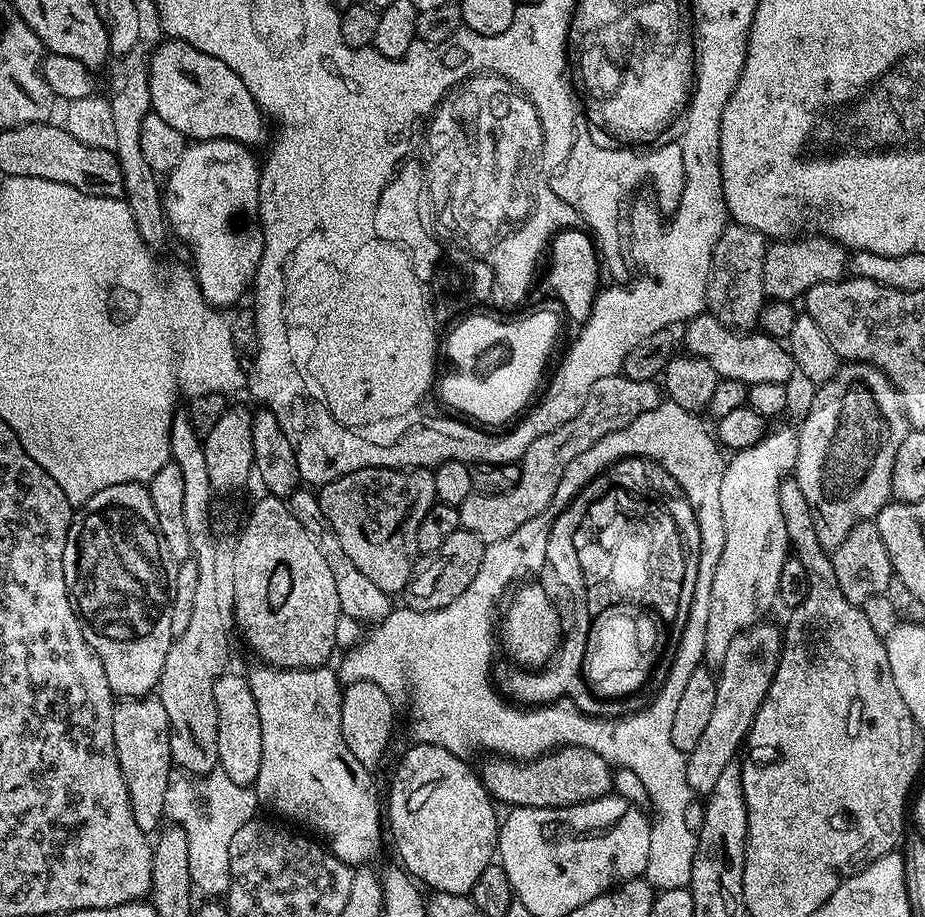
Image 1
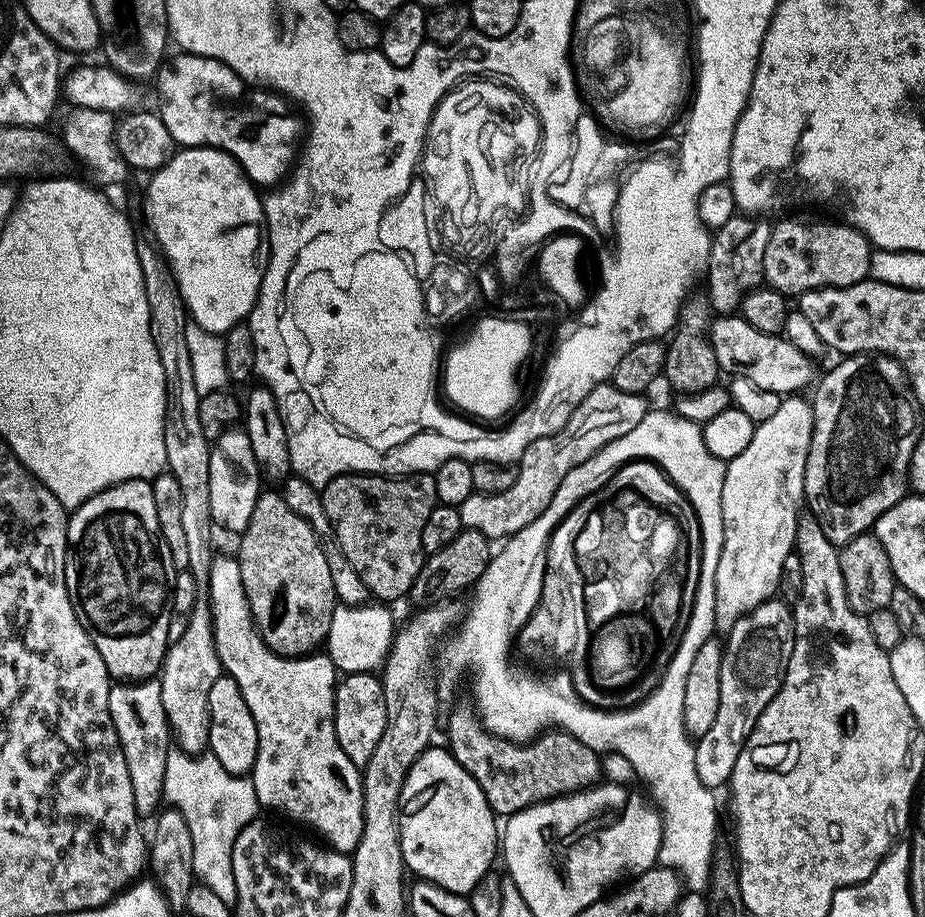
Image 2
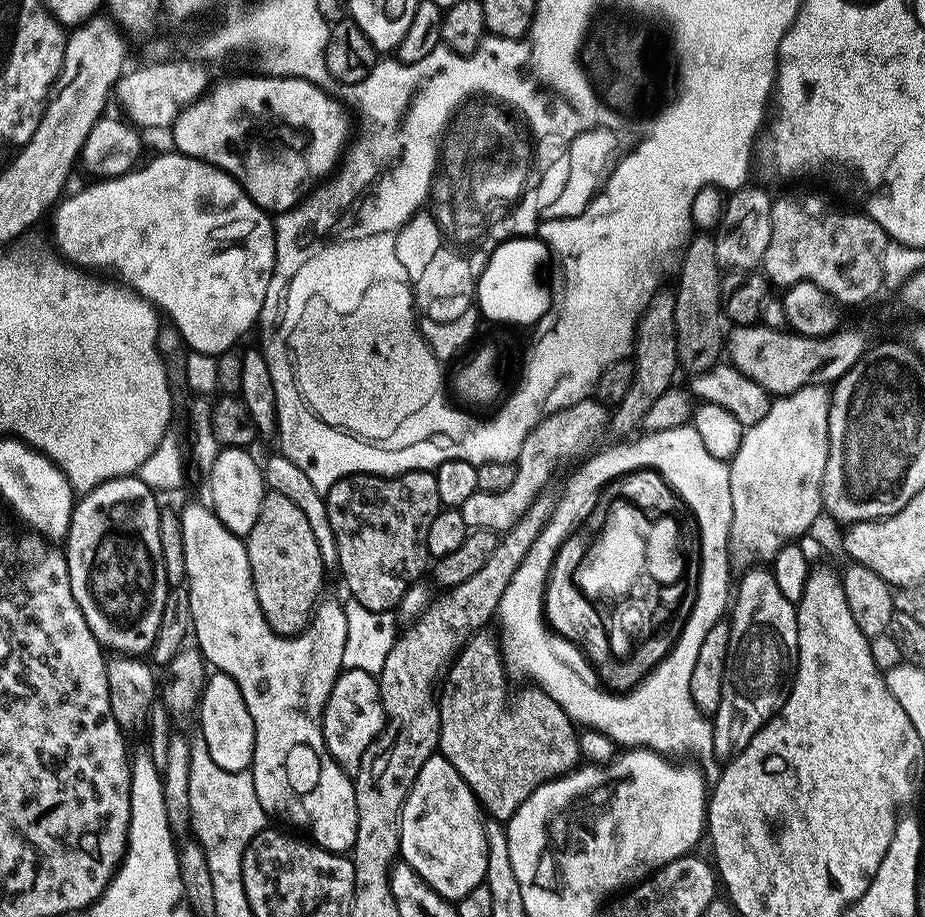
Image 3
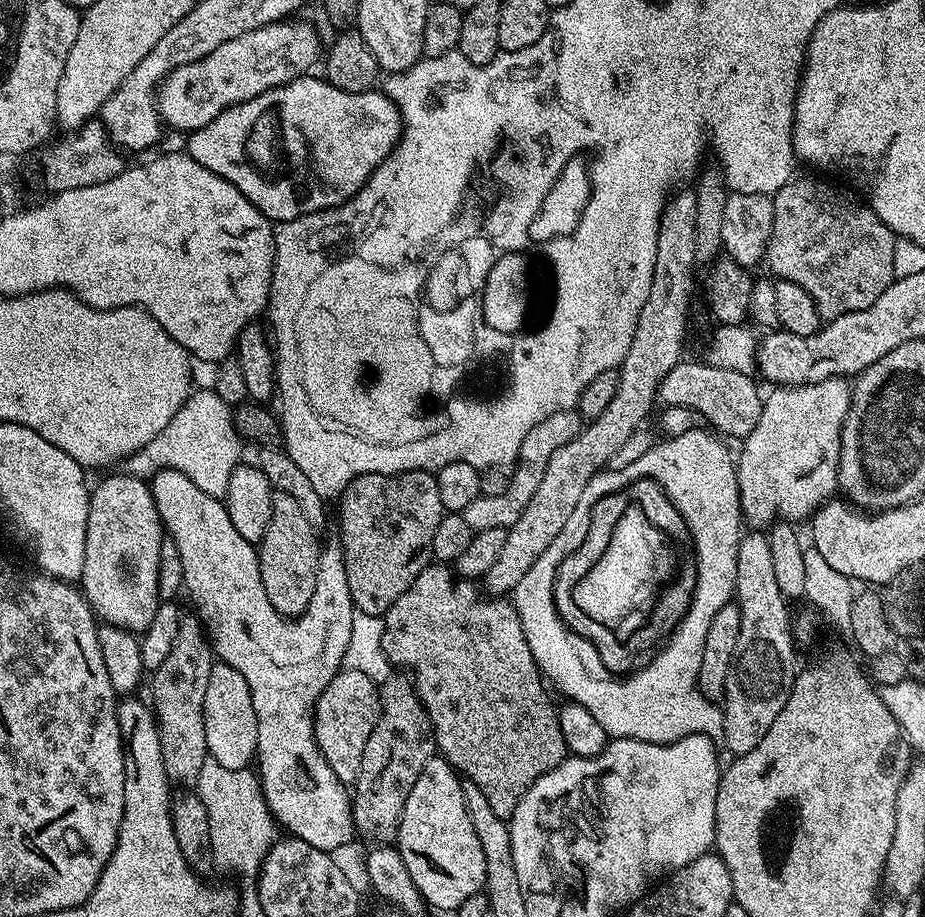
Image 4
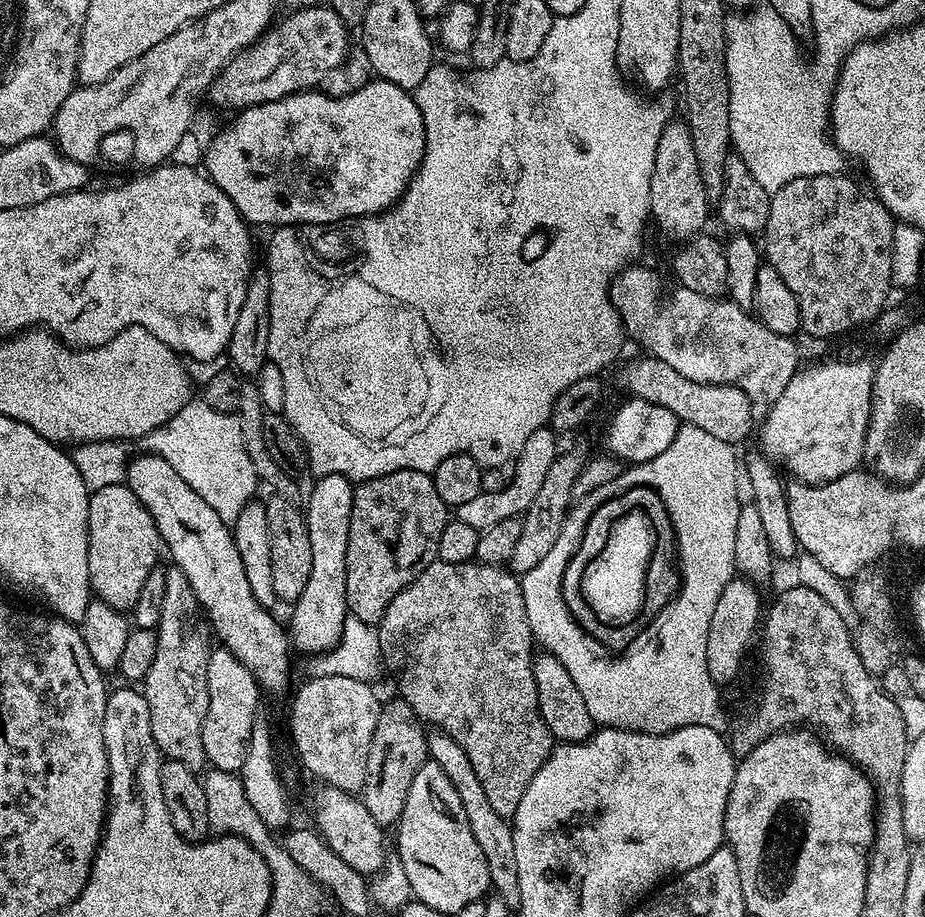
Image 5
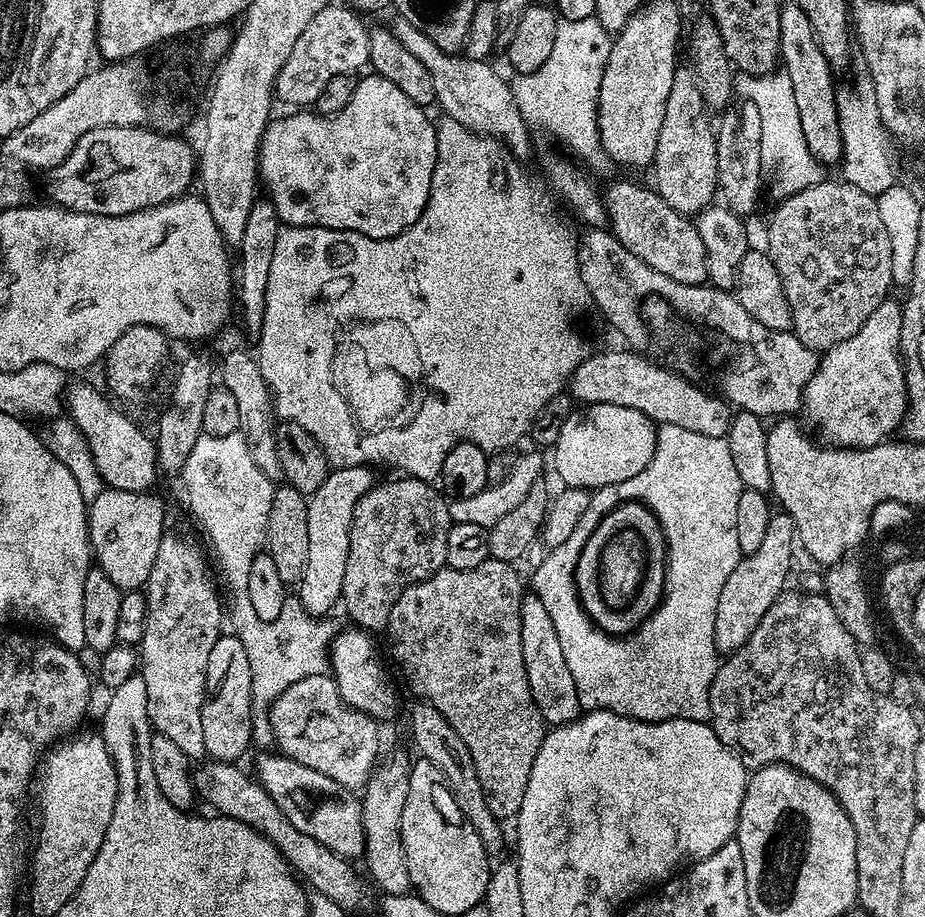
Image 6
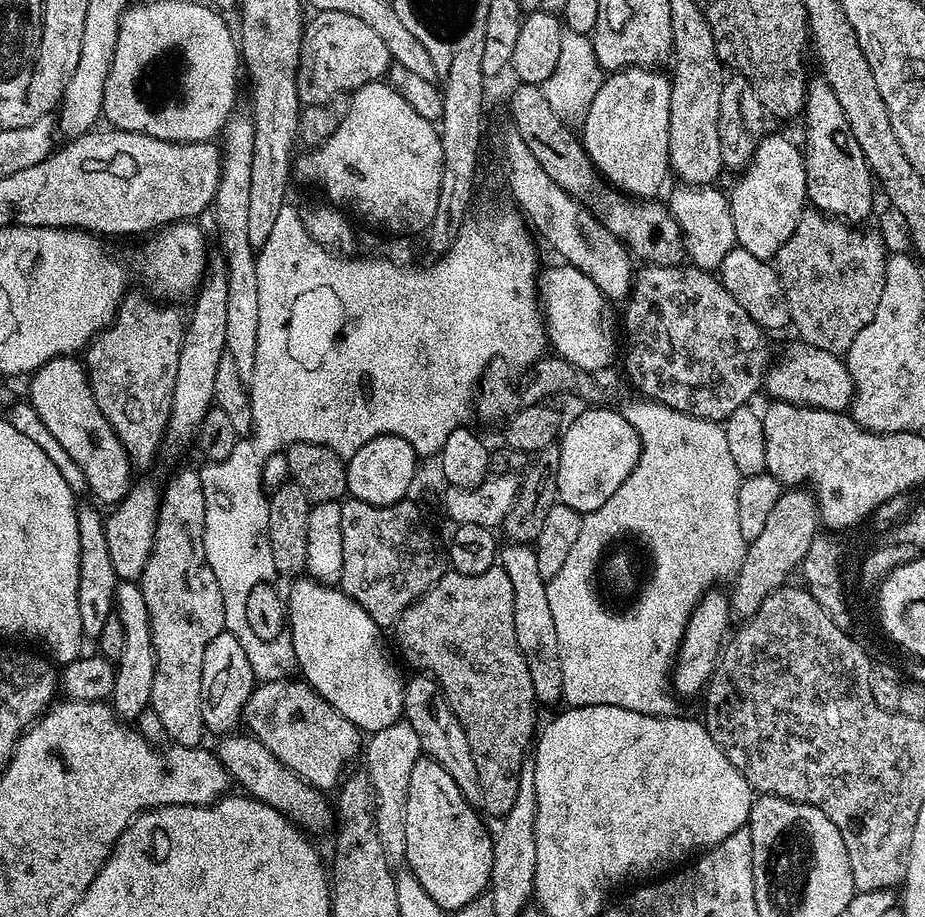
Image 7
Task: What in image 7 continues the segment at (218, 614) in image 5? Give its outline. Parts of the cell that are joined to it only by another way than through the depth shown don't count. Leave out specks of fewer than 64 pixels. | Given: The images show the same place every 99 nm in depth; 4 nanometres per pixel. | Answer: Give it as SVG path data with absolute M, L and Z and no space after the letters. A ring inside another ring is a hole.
M75 355L59 356L46 361L37 372L31 373L31 380L27 399L32 409L40 415L46 430L58 438L58 446L62 446L62 450L66 450L66 454L70 454L70 458L74 458L82 469L82 474L86 474L91 499L96 502L120 501L134 483L134 465L110 422L106 422L102 410L98 410L98 402L94 402L83 363Z

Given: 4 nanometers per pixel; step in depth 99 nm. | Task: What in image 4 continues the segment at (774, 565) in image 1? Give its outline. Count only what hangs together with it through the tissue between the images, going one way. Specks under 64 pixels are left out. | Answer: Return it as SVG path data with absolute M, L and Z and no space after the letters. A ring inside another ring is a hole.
M844 378L834 380L823 380L813 384L798 384L795 386L776 386L771 389L772 393L763 397L764 409L758 418L758 426L749 436L743 437L742 444L744 449L741 450L740 456L735 461L736 465L736 490L738 493L738 512L752 530L764 530L775 524L778 518L781 521L799 522L798 520L807 521L812 513L825 503L837 491L836 479L838 478L838 466L840 465L840 431L844 425L844 419L848 413L848 407L852 401L852 390L849 381Z

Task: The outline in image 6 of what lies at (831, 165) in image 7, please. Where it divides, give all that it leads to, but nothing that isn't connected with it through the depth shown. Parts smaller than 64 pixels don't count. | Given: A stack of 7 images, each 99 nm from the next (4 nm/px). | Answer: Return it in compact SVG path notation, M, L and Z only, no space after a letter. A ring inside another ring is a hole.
M784 2L780 6L779 63L782 71L790 78L802 132L812 153L821 162L839 161L844 155L844 138L840 126L838 84L832 81L834 69L818 46L818 38L814 34L814 26L810 26L810 18L806 18L806 14L795 2Z

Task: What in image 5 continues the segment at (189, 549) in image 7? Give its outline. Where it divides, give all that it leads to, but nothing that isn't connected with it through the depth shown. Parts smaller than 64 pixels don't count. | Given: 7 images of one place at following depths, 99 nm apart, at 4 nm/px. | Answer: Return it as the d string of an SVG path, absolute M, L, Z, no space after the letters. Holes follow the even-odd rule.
M172 566L166 571L166 595L162 601L162 618L154 631L158 650L154 654L154 662L150 665L150 674L146 674L142 681L146 706L150 706L150 730L154 734L154 742L167 759L183 762L184 765L197 770L203 769L208 764L208 759L206 746L202 746L202 726L206 710L210 710L210 686L206 682L206 670L210 654L214 650L214 633L190 586L190 578L186 578L186 574L182 574L178 567Z

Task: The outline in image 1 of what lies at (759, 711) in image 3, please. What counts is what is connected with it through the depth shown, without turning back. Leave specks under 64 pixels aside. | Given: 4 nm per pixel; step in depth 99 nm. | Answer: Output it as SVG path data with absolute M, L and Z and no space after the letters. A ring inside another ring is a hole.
M768 623L755 624L738 634L719 667L714 714L710 714L710 723L706 725L702 738L698 738L698 746L694 746L694 750L686 756L686 778L693 793L708 793L714 782L718 782L722 770L726 770L726 766L730 766L737 759L736 747L739 744L741 747L745 741L760 709L760 703L770 690L780 661L782 632L779 627L776 629Z

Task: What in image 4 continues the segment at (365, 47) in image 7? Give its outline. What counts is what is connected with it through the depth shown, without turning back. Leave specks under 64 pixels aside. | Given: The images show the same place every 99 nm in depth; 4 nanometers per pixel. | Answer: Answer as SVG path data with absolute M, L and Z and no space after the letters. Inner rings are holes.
M285 18L283 20L277 20L274 24L267 24L262 26L258 30L250 30L246 34L242 34L238 38L230 38L230 42L222 42L222 46L218 46L218 50L214 50L210 54L203 56L201 60L195 60L189 64L183 64L178 66L174 71L168 73L163 80L160 81L155 93L154 99L156 101L156 110L160 113L160 119L165 125L168 124L172 128L177 128L178 131L184 132L183 134L191 134L196 131L197 128L203 128L205 124L209 124L211 120L218 114L222 114L228 108L234 107L235 104L241 104L246 102L250 98L254 98L258 94L263 92L269 92L272 88L277 88L283 84L289 84L290 81L298 79L298 77L311 73L313 71L312 63L319 61L322 56L322 44L320 48L320 40L316 37L316 32L308 24L299 24L296 18Z

